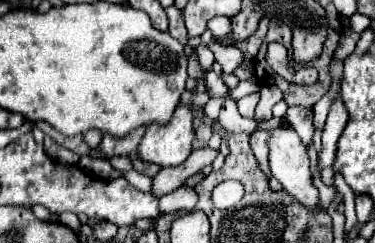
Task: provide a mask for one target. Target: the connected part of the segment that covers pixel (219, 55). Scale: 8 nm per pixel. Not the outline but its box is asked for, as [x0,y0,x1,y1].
[208,41,242,74]

